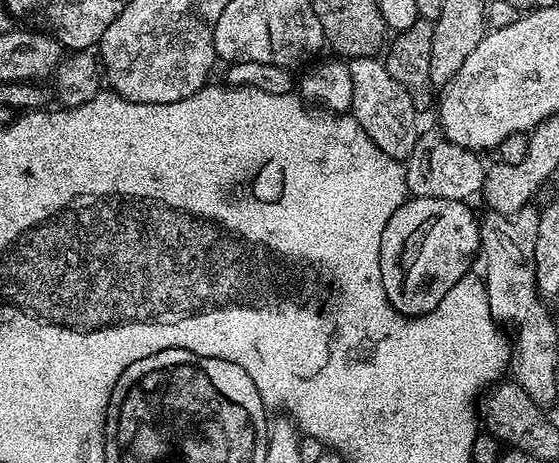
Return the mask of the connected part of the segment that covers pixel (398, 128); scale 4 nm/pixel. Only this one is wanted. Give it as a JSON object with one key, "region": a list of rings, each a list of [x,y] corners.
{"region":[[[361,56],[349,61],[352,76],[352,100],[349,111],[354,120],[372,138],[372,142],[388,158],[406,161],[412,154],[412,146],[420,139],[418,124],[414,121],[416,109],[408,90],[388,74],[386,66],[378,56]]]}

